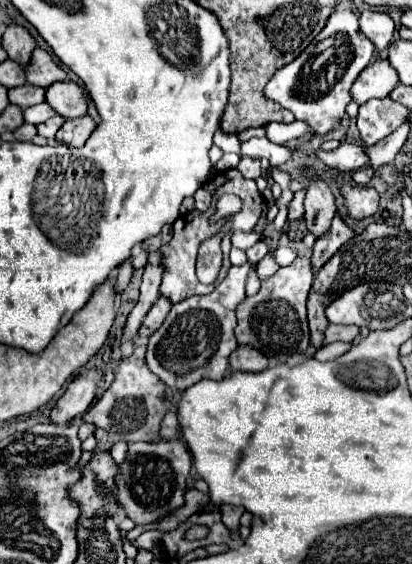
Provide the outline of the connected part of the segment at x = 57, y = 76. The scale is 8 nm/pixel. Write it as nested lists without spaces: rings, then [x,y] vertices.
[[[37,47],[33,51],[31,63],[25,67],[25,73],[27,73],[27,81],[33,83],[33,85],[39,85],[39,87],[49,87],[51,83],[57,83],[57,81],[65,81],[67,79],[65,71],[41,47]]]

